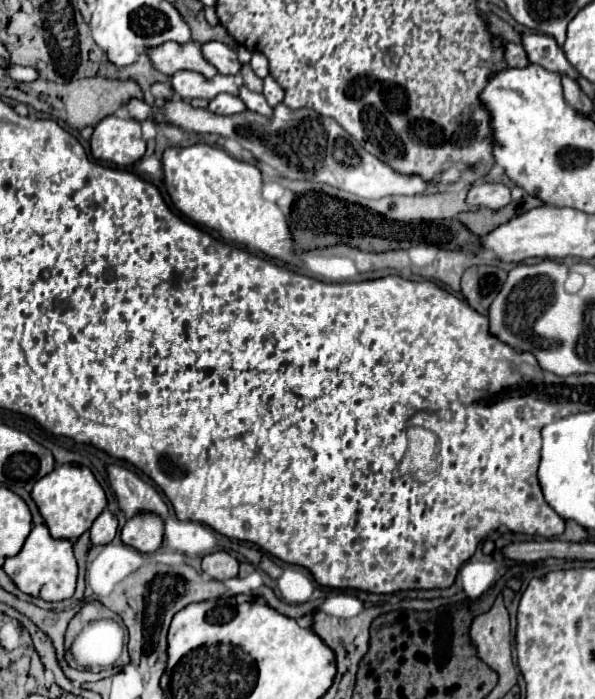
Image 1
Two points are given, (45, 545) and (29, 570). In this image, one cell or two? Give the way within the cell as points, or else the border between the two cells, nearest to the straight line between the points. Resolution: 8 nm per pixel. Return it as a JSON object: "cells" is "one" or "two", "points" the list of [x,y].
{"cells":"one","points":[[31,568]]}

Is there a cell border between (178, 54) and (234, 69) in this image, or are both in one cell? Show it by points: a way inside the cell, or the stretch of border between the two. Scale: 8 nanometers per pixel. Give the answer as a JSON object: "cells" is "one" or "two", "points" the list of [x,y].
{"cells":"two","points":[[199,44],[202,57],[208,63],[214,65],[219,72]]}

